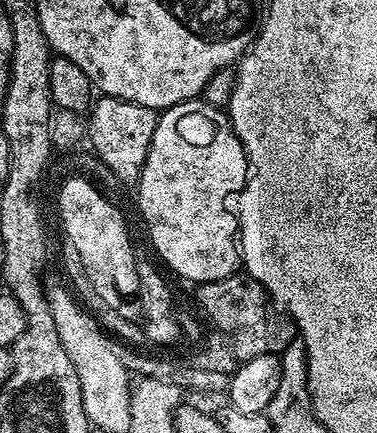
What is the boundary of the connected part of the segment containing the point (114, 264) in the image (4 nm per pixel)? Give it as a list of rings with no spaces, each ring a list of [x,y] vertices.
[[[81,177],[62,183],[57,209],[61,212],[61,225],[69,236],[68,244],[78,252],[91,287],[119,315],[137,321],[141,316],[139,275],[136,273],[138,258],[133,255],[129,229],[120,211],[91,182]]]

